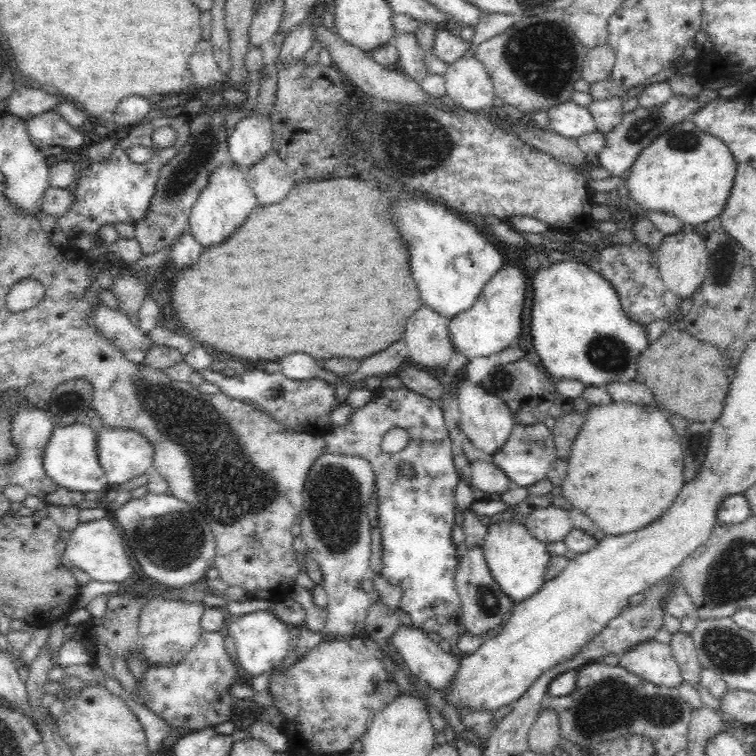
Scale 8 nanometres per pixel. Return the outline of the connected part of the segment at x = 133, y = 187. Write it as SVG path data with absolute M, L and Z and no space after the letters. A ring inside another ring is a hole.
M177 116L173 120L168 117L162 118L160 122L148 120L148 122L138 123L136 126L126 130L126 135L120 140L116 140L115 145L109 154L109 157L103 162L91 162L87 168L79 169L73 191L73 203L70 210L58 219L58 226L63 230L65 235L74 235L84 232L96 239L97 231L104 224L114 224L114 222L126 222L126 224L134 223L140 220L148 206L150 206L150 198L154 196L154 190L158 180L158 172L164 164L168 164L171 158L177 155L182 144L188 140L188 120L189 116ZM171 123L176 129L177 142L168 146L168 148L160 148L152 143L152 135L154 128L158 128ZM135 144L146 145L153 148L154 158L146 164L134 164L128 158L126 150Z

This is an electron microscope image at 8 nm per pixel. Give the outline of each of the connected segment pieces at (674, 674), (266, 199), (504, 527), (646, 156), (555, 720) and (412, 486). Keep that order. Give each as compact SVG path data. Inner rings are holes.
M654 637L626 648L618 664L626 670L637 674L643 681L658 686L676 688L682 684L680 667L672 654L669 644L662 644Z
M270 148L262 160L246 169L245 177L260 205L280 202L296 183L294 173L275 148Z
M500 522L500 524L490 524L487 528L488 534L484 537L481 547L490 574L501 592L506 594L514 604L532 598L546 582L545 574L551 557L546 543L530 535L520 522Z
M688 117L676 122L640 151L629 168L626 188L645 212L672 215L692 226L718 217L724 210L736 172L736 160L726 143L706 134Z
M542 707L536 722L528 734L529 750L536 754L552 755L562 739L558 713L551 708Z
M404 386L399 388L378 388L372 398L361 407L354 408L348 422L339 426L330 425L326 434L321 435L326 441L325 452L358 456L370 462L375 477L375 490L378 495L378 526L381 531L382 571L381 576L388 584L402 589L402 597L397 608L410 616L413 626L428 632L438 632L447 642L455 647L458 637L467 632L461 622L461 601L456 591L455 574L456 547L452 543L455 526L455 493L459 482L453 456L456 453L446 429L442 408L427 396L411 391ZM394 427L407 430L409 440L404 450L397 454L386 454L381 450L383 436ZM404 466L412 466L412 475L402 475Z

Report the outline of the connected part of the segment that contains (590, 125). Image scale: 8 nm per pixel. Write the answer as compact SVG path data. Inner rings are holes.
M572 101L552 106L548 113L548 129L564 138L580 138L597 130L591 113Z

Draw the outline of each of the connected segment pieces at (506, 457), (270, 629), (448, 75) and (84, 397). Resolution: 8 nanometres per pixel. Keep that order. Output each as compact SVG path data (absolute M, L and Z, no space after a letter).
M544 423L518 424L513 426L508 440L504 442L501 450L492 455L492 462L498 469L508 476L517 486L528 488L540 480L546 480L550 468L557 460L557 451L552 431Z
M271 609L250 612L238 617L232 616L232 620L226 622L223 631L234 641L236 656L242 670L252 678L274 668L281 668L292 636L291 626L282 622Z
M474 58L451 62L443 74L446 96L466 111L478 111L493 106L495 90L484 65Z
M72 379L61 382L52 390L50 412L56 416L82 414L93 406L93 388L86 379Z

